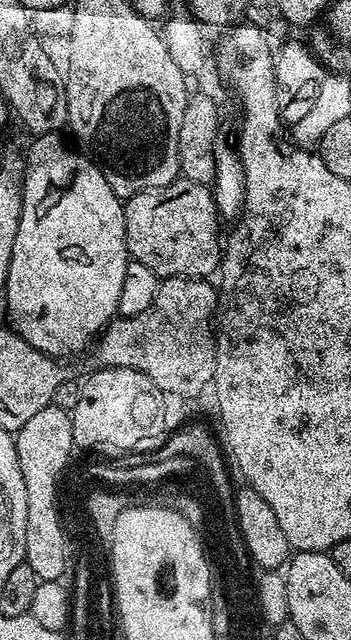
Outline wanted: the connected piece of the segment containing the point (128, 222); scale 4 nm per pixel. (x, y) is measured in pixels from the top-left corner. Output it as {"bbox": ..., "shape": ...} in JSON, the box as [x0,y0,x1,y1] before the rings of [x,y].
{"bbox":[124,181,222,279],"shape":[[[174,181],[158,191],[144,191],[124,200],[125,249],[130,260],[147,265],[161,279],[209,277],[221,266],[222,224],[212,190],[203,183]]]}

